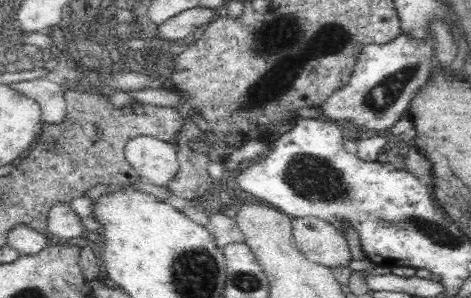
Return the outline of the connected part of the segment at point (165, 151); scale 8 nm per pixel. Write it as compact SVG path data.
M150 136L129 139L125 145L125 158L130 167L158 187L166 186L179 172L179 157L173 142Z

